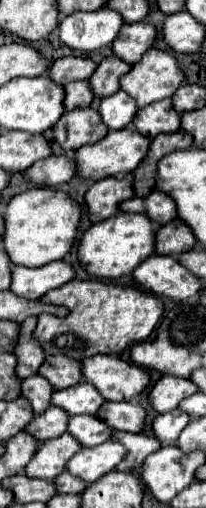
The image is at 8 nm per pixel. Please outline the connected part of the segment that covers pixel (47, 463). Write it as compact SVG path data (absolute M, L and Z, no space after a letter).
M71 433L45 441L41 443L41 449L37 449L37 457L25 467L25 475L33 479L55 479L65 471L67 461L77 451L81 451L81 443L71 437Z

